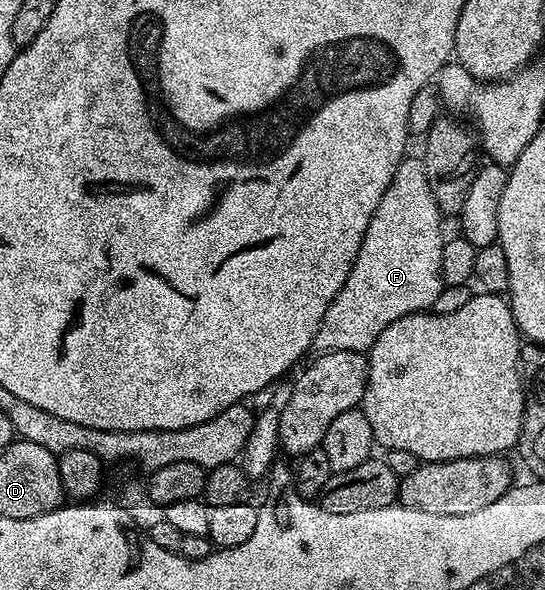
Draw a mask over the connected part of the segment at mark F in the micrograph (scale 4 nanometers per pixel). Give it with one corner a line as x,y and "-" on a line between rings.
404,158
398,169
394,169
390,189
382,193
382,201
378,201
378,209
374,209
370,225
366,225
366,233
362,237
358,257
350,269
350,277
346,277
346,285
338,289
338,297
330,301
330,309
326,309
322,325
318,325
318,333
312,342
317,352
367,352
368,348
374,345
378,333
386,329
386,325
398,321
398,317
418,315
432,308
434,301
438,301
438,293
446,286
442,277
442,249
446,234
444,235
443,229
440,228
440,222
442,216
434,201
434,193
430,193
423,162
419,158

